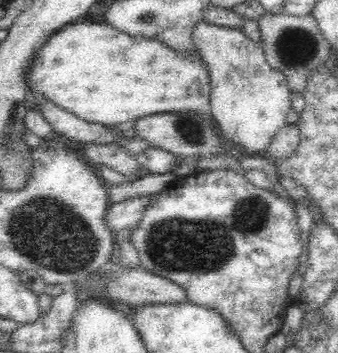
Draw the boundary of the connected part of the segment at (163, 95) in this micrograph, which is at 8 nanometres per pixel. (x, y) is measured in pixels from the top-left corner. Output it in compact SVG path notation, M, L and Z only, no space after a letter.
M99 17L74 20L57 29L36 53L28 75L29 90L34 96L44 95L55 105L91 123L110 127L149 116L184 112L196 114L213 126L210 72L195 45L193 50L180 50L158 36L128 34Z

